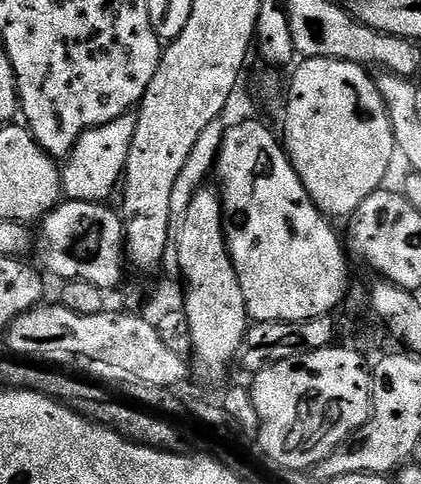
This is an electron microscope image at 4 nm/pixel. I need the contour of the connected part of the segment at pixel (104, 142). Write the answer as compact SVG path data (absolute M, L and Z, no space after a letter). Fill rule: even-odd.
M126 115L106 125L89 129L77 140L77 146L61 169L61 188L68 200L105 203L116 189L118 192L125 175L127 155L135 139L136 126L136 116Z

